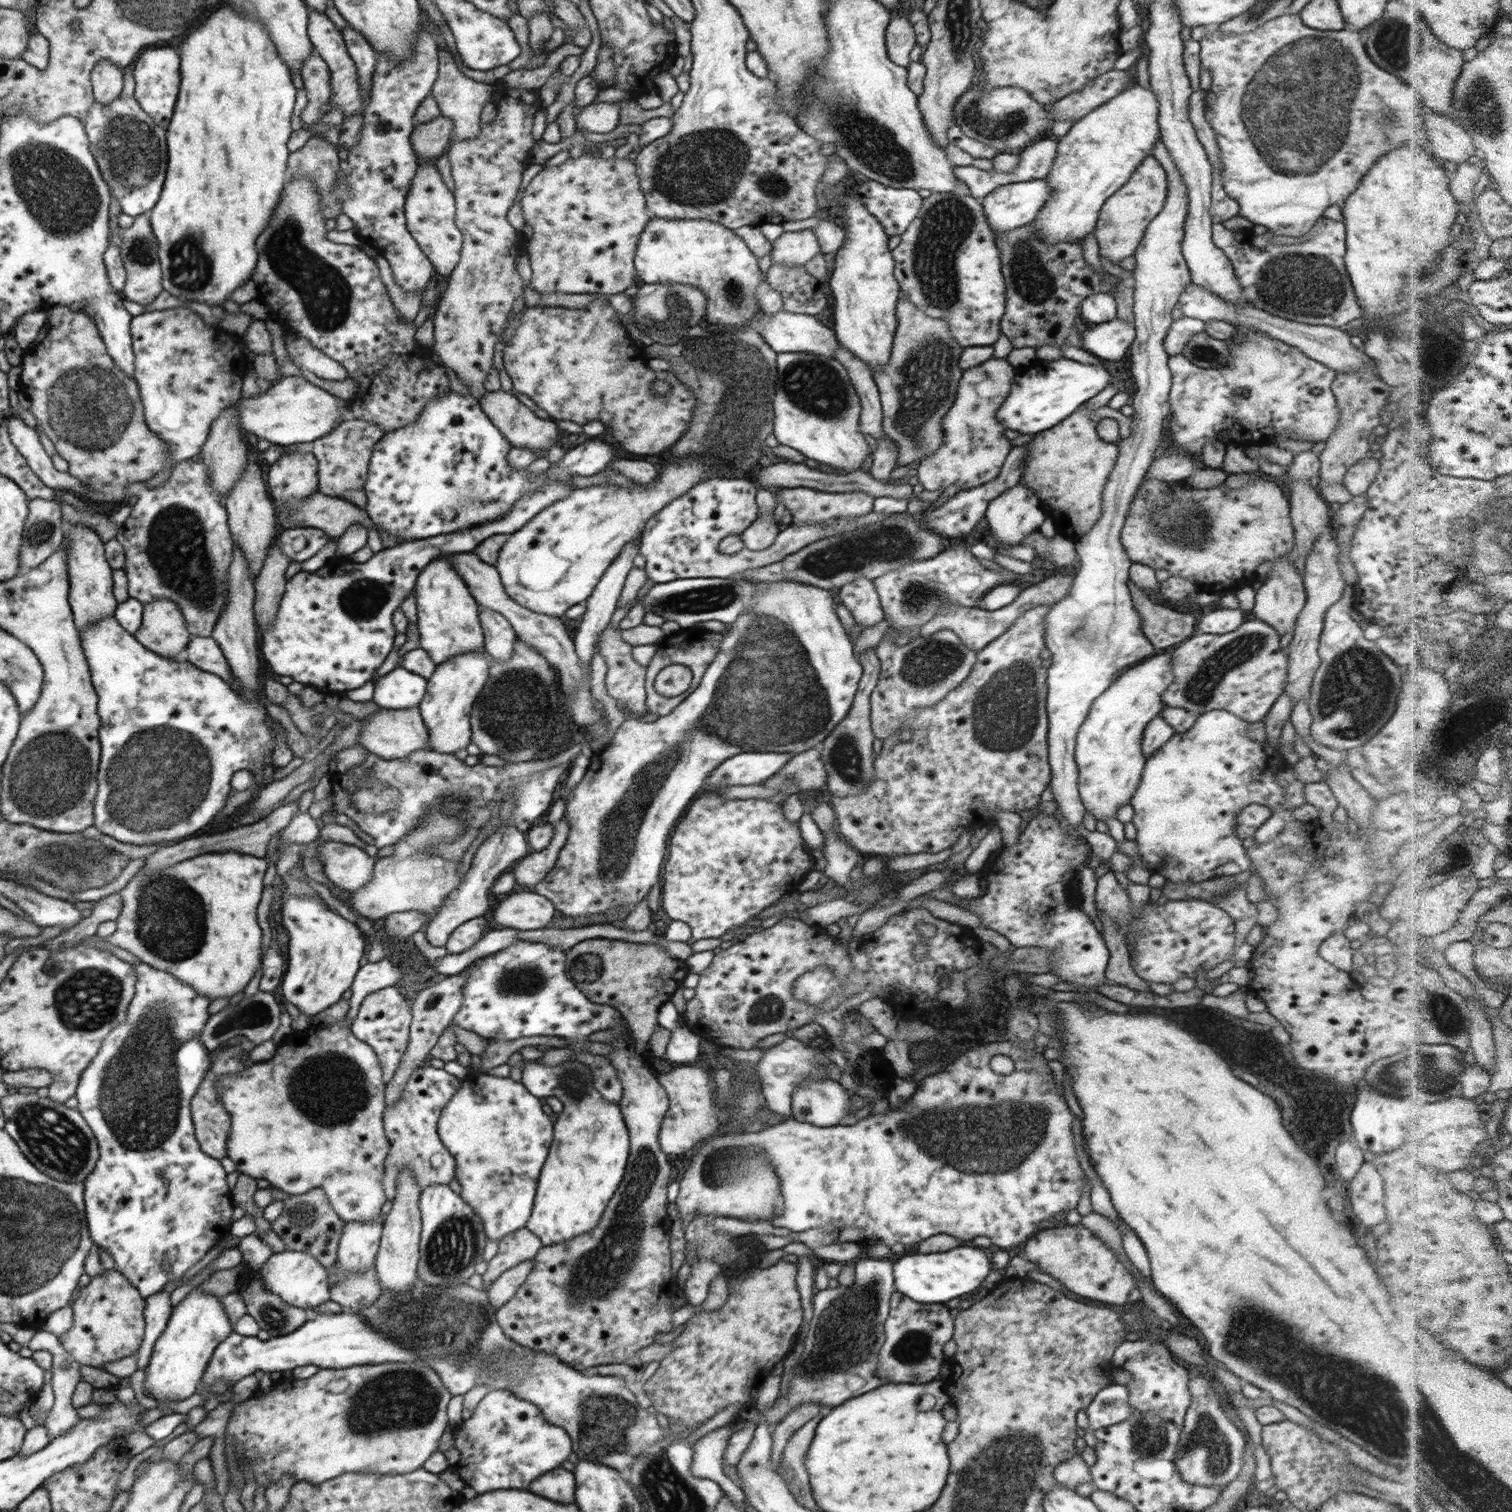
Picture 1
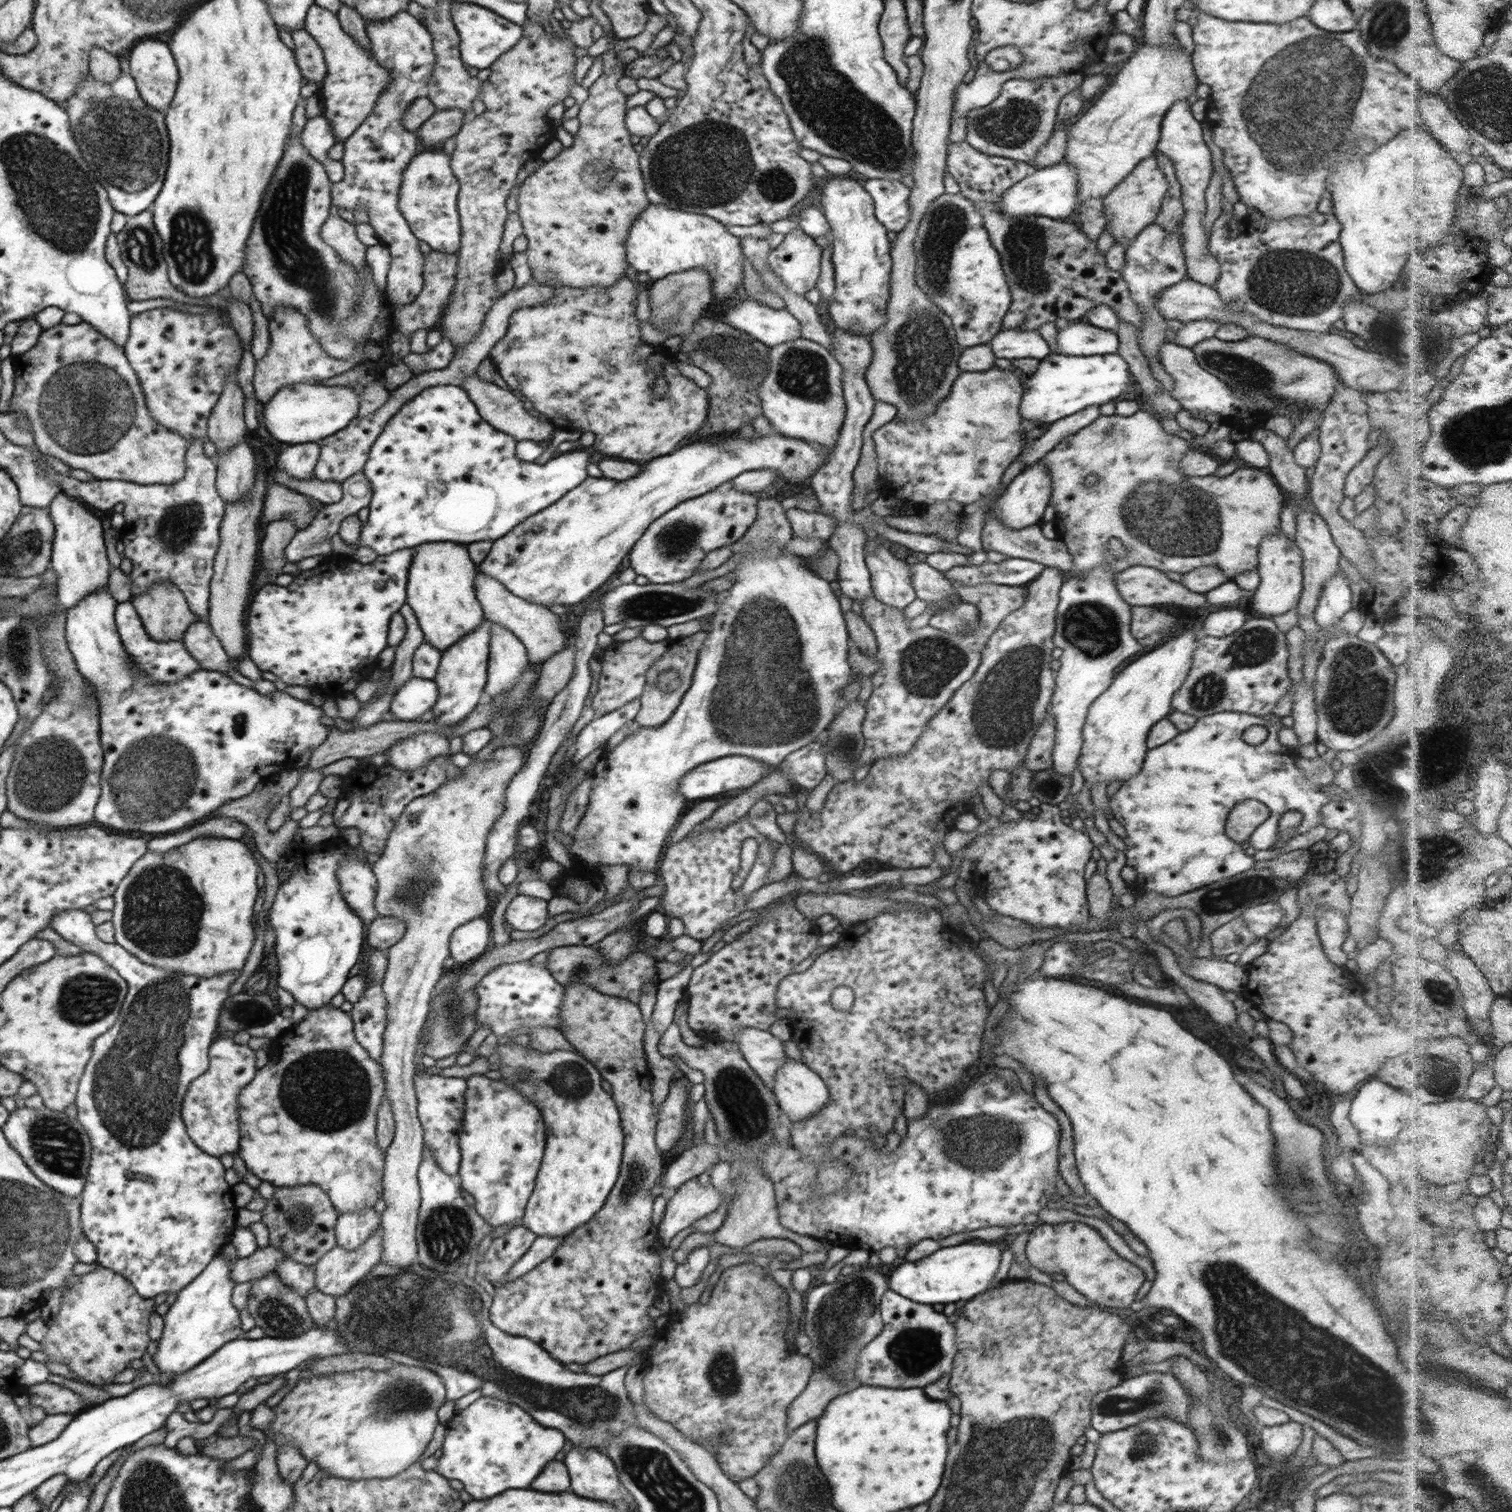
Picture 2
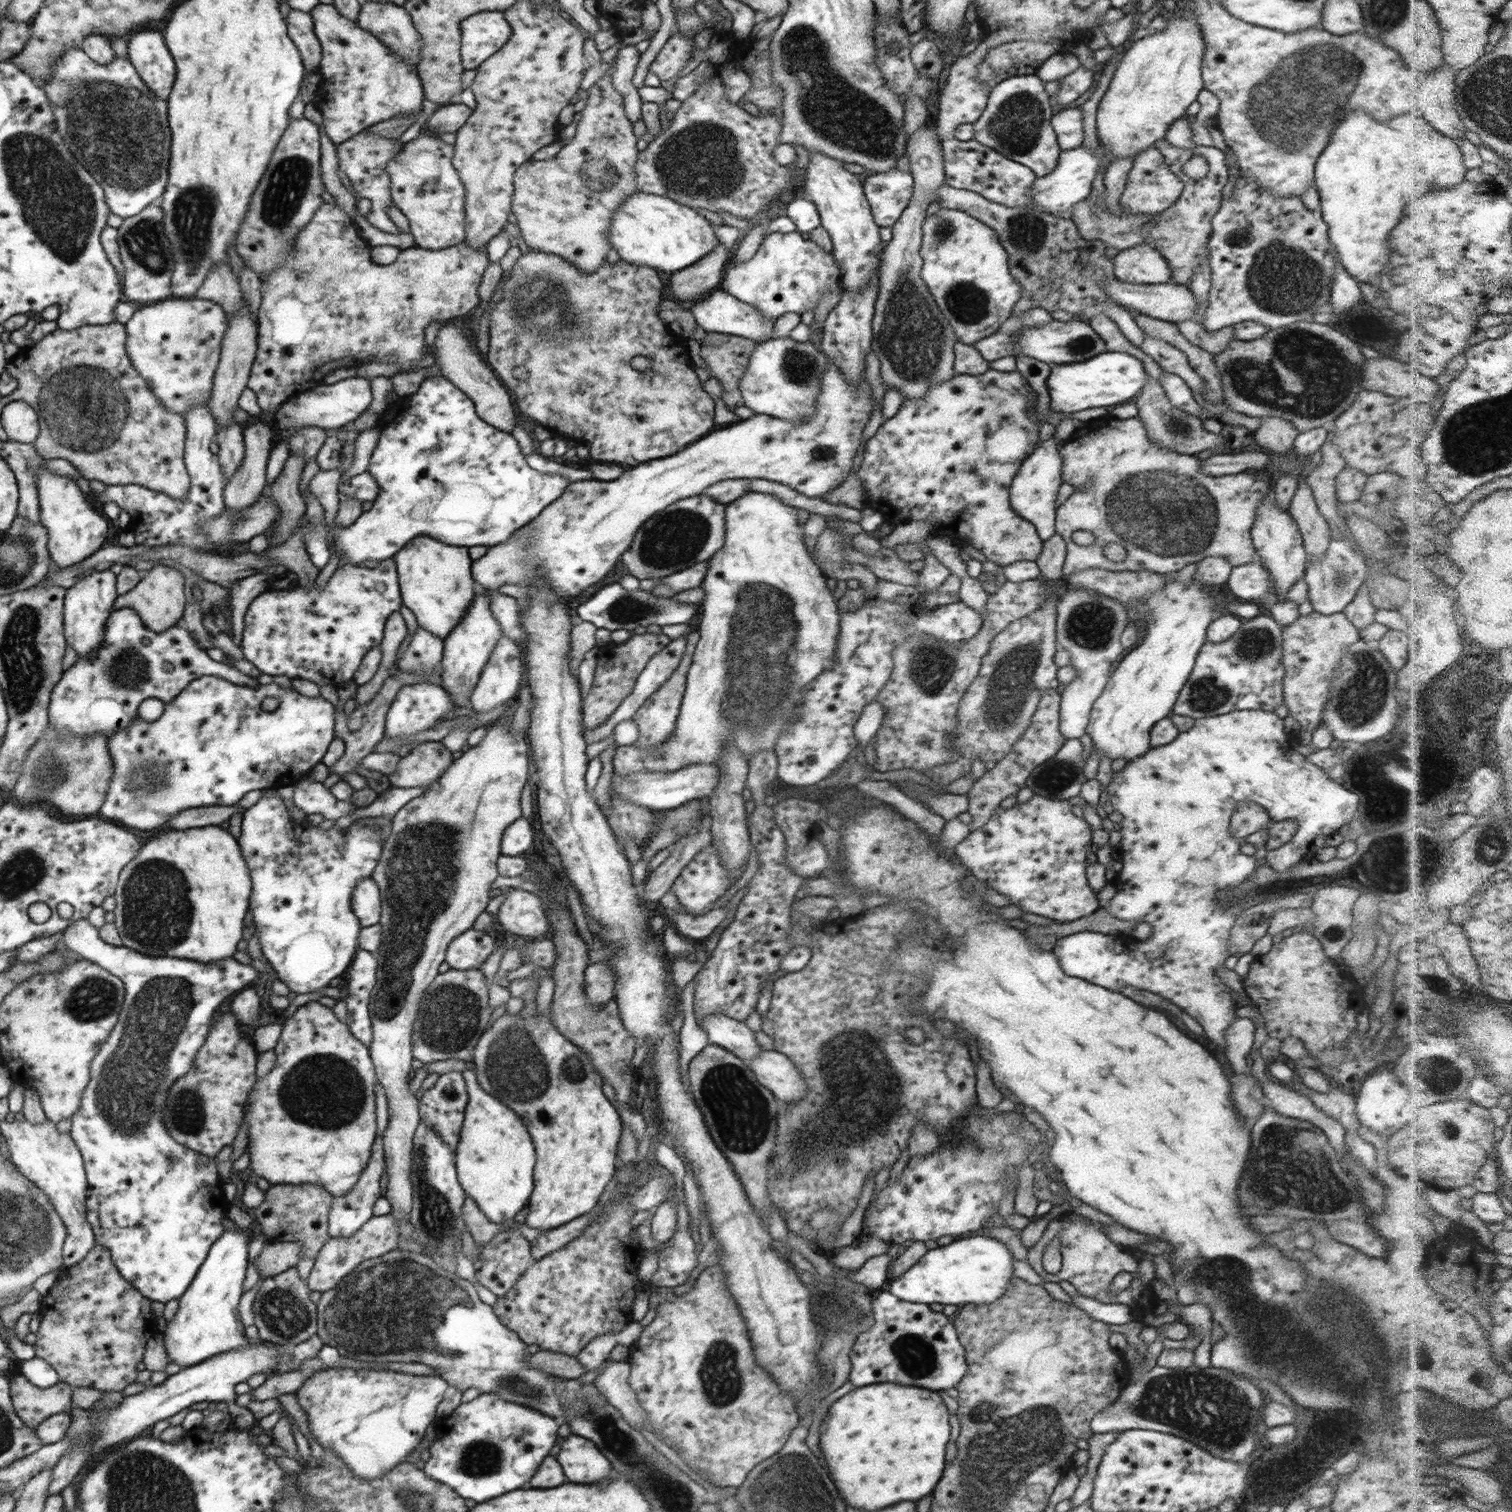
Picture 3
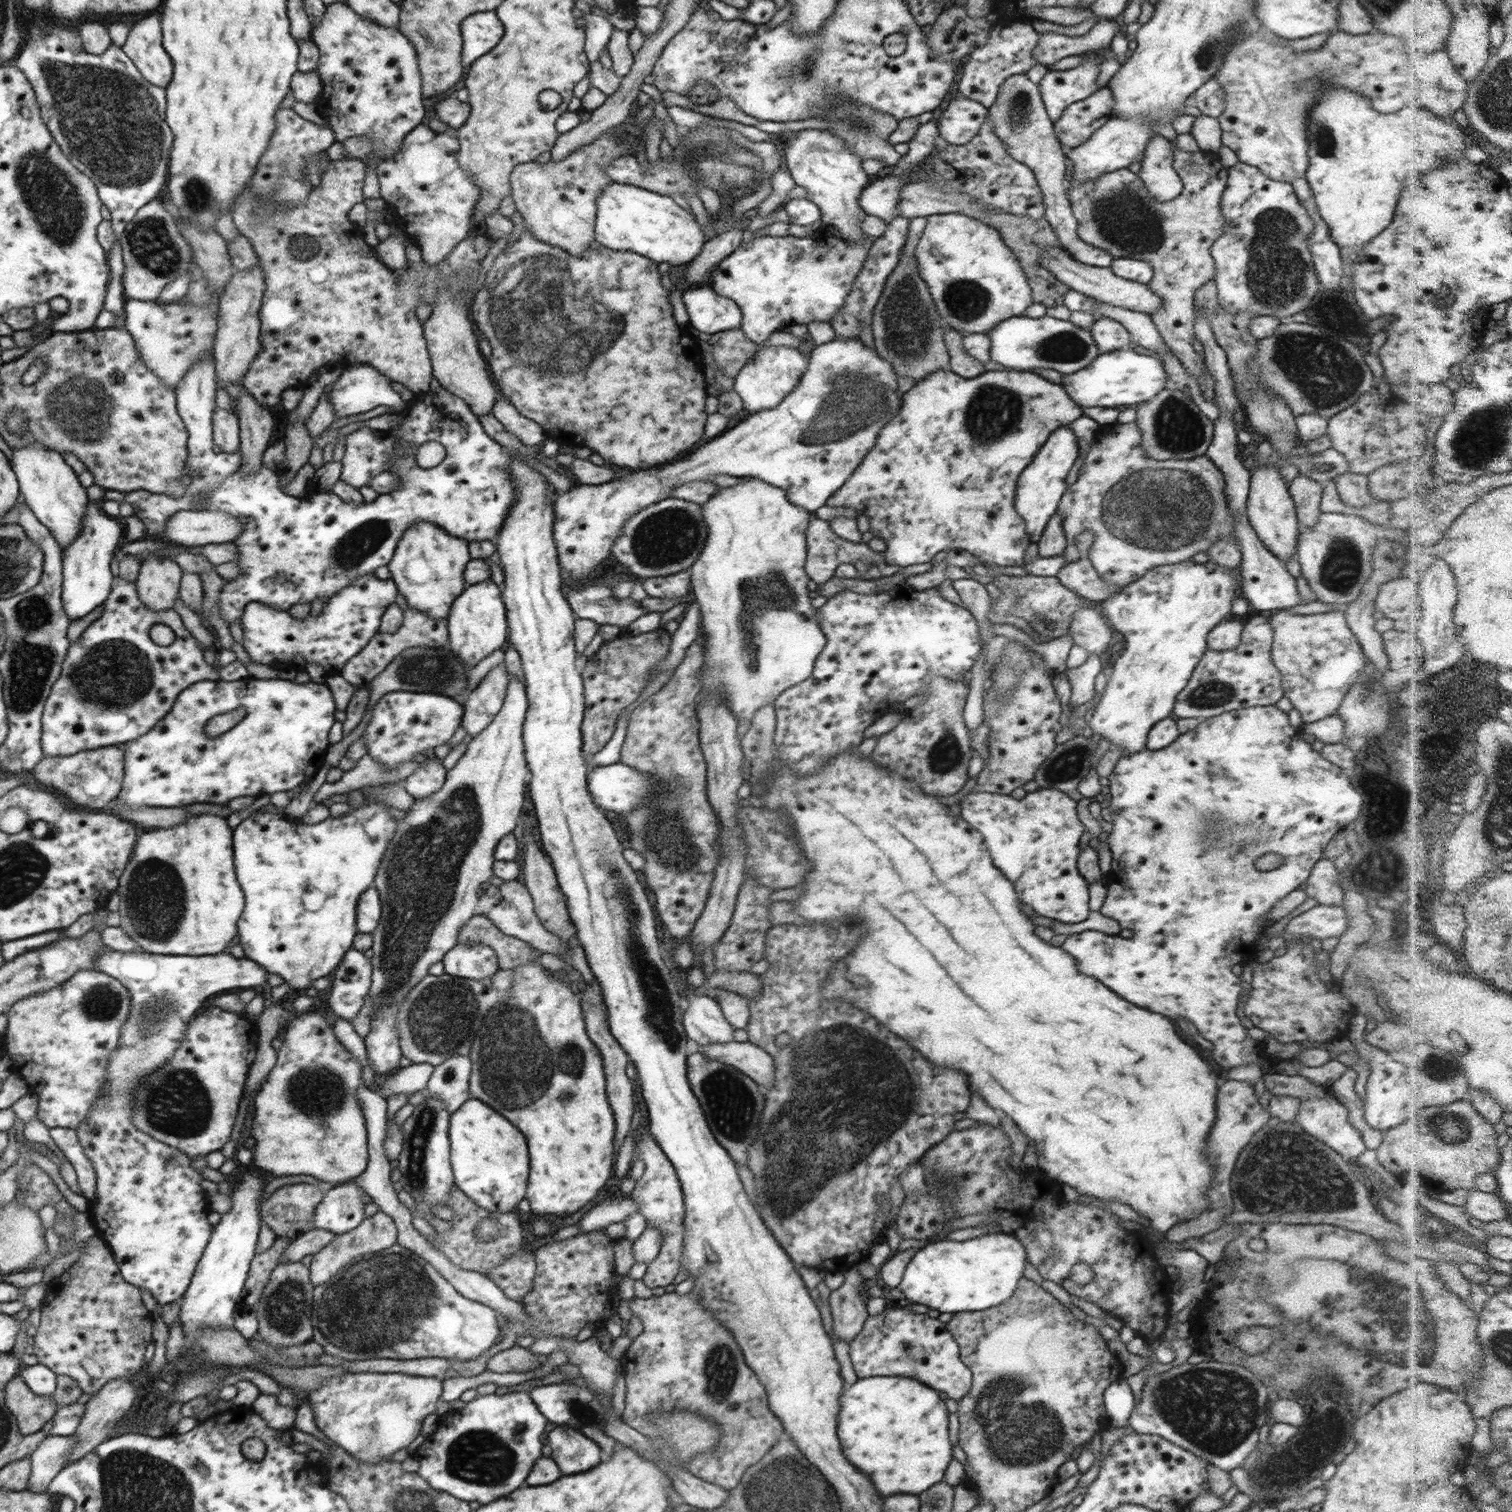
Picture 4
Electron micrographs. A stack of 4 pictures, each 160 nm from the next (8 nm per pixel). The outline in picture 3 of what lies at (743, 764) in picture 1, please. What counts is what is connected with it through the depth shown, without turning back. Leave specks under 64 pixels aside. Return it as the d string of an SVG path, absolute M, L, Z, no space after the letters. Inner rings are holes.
M714 763L696 764L688 767L683 767L676 772L638 772L634 776L626 776L624 778L613 778L613 786L615 792L624 800L645 806L652 810L668 810L683 805L684 803L701 798L707 799L709 794L712 794L714 788L720 779L720 769Z

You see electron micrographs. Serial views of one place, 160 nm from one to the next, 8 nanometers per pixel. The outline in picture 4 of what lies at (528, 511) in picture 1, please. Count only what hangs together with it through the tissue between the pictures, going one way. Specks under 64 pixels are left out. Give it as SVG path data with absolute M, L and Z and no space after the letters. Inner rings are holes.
M365 574L328 598L320 614L308 615L305 619L295 619L288 610L272 608L261 602L250 602L243 609L240 622L242 631L244 631L244 649L246 649L251 661L276 667L278 670L293 667L291 662L297 654L300 654L306 665L314 663L321 666L328 676L331 674L340 675L344 664L354 658L376 636L376 633L380 632L381 616L386 607L395 602L398 593L397 586L391 578L382 580L374 574Z

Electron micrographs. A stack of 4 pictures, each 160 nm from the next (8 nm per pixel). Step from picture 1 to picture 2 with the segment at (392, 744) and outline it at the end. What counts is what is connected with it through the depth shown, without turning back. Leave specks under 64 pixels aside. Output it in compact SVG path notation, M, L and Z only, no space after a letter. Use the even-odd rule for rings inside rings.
M421 732L408 738L399 740L392 748L384 754L388 756L388 764L400 771L418 771L418 769L428 765L433 758L441 754L450 754L449 740L444 735L434 732Z

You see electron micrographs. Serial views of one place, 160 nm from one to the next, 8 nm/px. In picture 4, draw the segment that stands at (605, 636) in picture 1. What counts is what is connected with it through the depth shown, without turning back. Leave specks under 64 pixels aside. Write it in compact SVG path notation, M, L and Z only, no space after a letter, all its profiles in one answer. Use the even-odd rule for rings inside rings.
M668 630L646 632L627 640L618 637L616 640L604 641L598 652L588 658L581 673L586 702L581 726L585 756L594 756L611 739L618 716L640 698L650 673L656 672L656 665L666 659L670 642Z

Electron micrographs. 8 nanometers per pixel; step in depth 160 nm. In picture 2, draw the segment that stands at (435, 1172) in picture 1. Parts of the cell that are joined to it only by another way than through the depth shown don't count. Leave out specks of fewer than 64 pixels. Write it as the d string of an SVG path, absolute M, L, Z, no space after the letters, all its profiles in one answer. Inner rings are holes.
M422 1068L414 1077L415 1091L418 1099L417 1113L423 1126L423 1150L432 1152L433 1159L448 1176L459 1174L461 1161L458 1148L458 1124L462 1120L465 1106L467 1082L464 1078L444 1077L442 1075L426 1075Z

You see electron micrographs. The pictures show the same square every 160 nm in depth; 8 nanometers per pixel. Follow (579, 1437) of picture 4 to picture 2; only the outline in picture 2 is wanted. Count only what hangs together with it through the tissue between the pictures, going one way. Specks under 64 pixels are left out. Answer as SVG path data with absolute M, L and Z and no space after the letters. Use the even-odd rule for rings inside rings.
M574 1446L564 1464L570 1472L572 1490L584 1498L606 1500L613 1505L622 1504L622 1509L628 1508L620 1491L620 1477L612 1459L597 1448Z

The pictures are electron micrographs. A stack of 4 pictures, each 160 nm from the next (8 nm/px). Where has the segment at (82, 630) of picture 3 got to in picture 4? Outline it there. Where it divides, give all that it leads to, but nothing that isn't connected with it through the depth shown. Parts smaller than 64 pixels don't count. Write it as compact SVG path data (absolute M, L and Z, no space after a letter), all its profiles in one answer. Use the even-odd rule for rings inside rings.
M92 502L87 508L86 519L83 520L83 532L71 546L63 549L63 594L64 608L72 620L82 618L90 614L96 606L104 604L108 600L113 584L110 562L114 556L114 550L118 548L118 542L122 538L122 528L116 520L102 514L97 502Z

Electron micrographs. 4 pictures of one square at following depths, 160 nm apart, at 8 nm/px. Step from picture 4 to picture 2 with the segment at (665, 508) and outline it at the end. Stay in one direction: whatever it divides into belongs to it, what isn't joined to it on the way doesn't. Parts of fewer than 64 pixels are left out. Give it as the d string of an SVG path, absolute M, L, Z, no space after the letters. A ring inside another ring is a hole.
M726 481L702 496L681 502L648 525L628 554L630 566L653 584L679 583L692 576L709 552L732 546L747 533L757 519L758 497L738 492Z

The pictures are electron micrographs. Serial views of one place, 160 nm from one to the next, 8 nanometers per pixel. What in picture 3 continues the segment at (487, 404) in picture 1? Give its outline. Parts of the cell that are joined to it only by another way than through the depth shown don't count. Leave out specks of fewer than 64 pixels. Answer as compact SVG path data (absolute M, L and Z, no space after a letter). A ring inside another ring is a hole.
M455 323L441 325L433 346L436 348L435 357L441 368L439 374L473 400L475 411L484 422L500 431L511 433L516 428L516 412L512 407L510 394L493 369L484 361L484 357L464 336L464 329Z

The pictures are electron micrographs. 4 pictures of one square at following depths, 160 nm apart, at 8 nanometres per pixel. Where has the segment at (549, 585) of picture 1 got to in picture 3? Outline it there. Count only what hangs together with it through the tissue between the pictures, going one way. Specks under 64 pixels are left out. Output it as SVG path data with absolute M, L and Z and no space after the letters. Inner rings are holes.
M826 357L827 371L821 378L821 391L815 402L817 407L814 414L805 420L806 424L804 421L802 424L790 424L790 421L784 419L755 414L748 419L733 422L728 428L720 428L718 432L713 430L712 434L686 446L674 456L638 464L616 480L588 479L570 483L558 499L542 509L540 516L513 533L510 539L489 547L484 556L473 561L473 579L485 589L498 589L503 584L530 586L542 578L551 586L556 599L568 602L592 584L600 582L614 568L630 548L638 527L646 520L677 500L700 495L705 488L721 480L763 478L785 484L808 498L823 498L824 494L841 485L850 474L854 456L862 446L862 433L874 412L875 404L865 374L864 379L860 379L854 386L839 371L835 360Z

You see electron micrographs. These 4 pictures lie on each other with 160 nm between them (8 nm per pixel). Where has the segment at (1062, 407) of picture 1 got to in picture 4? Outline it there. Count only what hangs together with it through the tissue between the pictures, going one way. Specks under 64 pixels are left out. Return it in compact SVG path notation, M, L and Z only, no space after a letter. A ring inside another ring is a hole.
M1131 348L1114 352L1101 353L1086 368L1063 375L1060 385L1074 396L1076 404L1081 407L1102 406L1102 408L1116 408L1116 406L1132 406L1152 400L1169 384L1167 372L1163 362L1146 354L1139 354Z

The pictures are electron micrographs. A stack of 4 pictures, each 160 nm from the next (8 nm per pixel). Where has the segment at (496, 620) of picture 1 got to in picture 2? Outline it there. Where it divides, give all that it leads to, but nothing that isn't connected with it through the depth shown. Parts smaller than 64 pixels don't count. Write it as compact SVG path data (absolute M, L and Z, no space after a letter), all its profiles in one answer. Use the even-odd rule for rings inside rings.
M492 622L488 658L488 678L484 691L491 697L514 689L529 660L526 648L506 627Z

